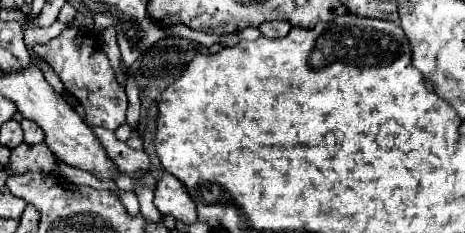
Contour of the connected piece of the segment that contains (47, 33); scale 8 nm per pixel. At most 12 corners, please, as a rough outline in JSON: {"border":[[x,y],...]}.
{"border":[[58,21],[50,27],[28,27],[28,49],[58,37],[68,25]]}

